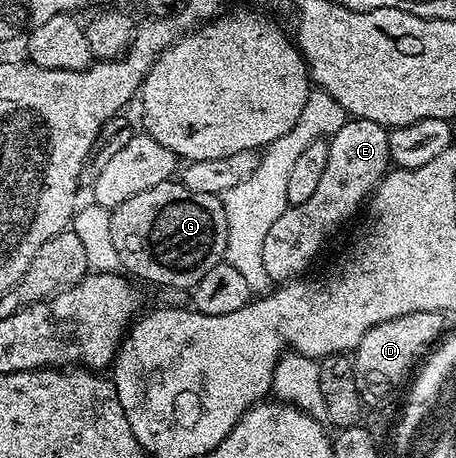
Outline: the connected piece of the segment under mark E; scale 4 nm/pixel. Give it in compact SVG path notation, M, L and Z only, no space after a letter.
M350 118L338 132L328 138L328 143L328 162L312 196L304 203L289 205L286 211L277 217L268 231L268 236L265 237L263 264L271 283L281 284L301 279L305 275L302 273L313 264L314 257L321 252L326 238L332 237L358 209L358 213L363 209L364 203L391 169L387 127L372 124L372 120Z

